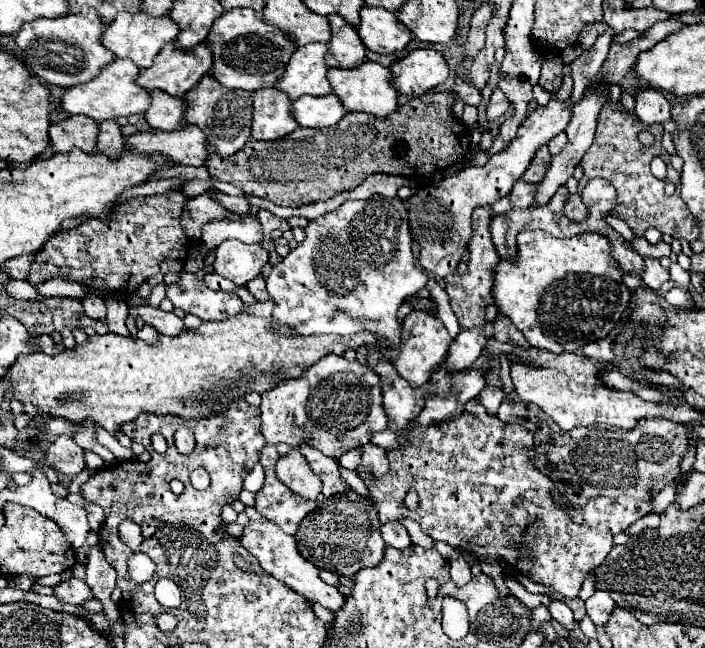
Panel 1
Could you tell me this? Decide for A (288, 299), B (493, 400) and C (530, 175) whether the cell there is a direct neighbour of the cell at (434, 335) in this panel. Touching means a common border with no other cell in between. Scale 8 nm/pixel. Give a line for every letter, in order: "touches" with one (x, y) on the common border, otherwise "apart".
A: touches (399, 340)
B: apart
C: apart

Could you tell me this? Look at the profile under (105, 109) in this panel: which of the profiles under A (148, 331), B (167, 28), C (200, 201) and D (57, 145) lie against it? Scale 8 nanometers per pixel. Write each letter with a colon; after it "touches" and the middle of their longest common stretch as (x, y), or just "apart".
A: apart
B: touches (131, 61)
C: apart
D: touches (84, 115)

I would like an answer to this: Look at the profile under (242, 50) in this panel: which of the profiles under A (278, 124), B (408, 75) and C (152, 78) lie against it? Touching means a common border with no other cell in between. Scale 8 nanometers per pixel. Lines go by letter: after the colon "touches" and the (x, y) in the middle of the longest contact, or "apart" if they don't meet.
A: touches (265, 87)
B: apart
C: touches (213, 55)

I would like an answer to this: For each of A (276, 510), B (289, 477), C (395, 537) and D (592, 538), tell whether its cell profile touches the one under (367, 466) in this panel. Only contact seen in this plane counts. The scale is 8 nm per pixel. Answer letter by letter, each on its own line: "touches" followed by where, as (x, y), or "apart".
A: apart
B: apart
C: apart
D: touches (384, 475)

